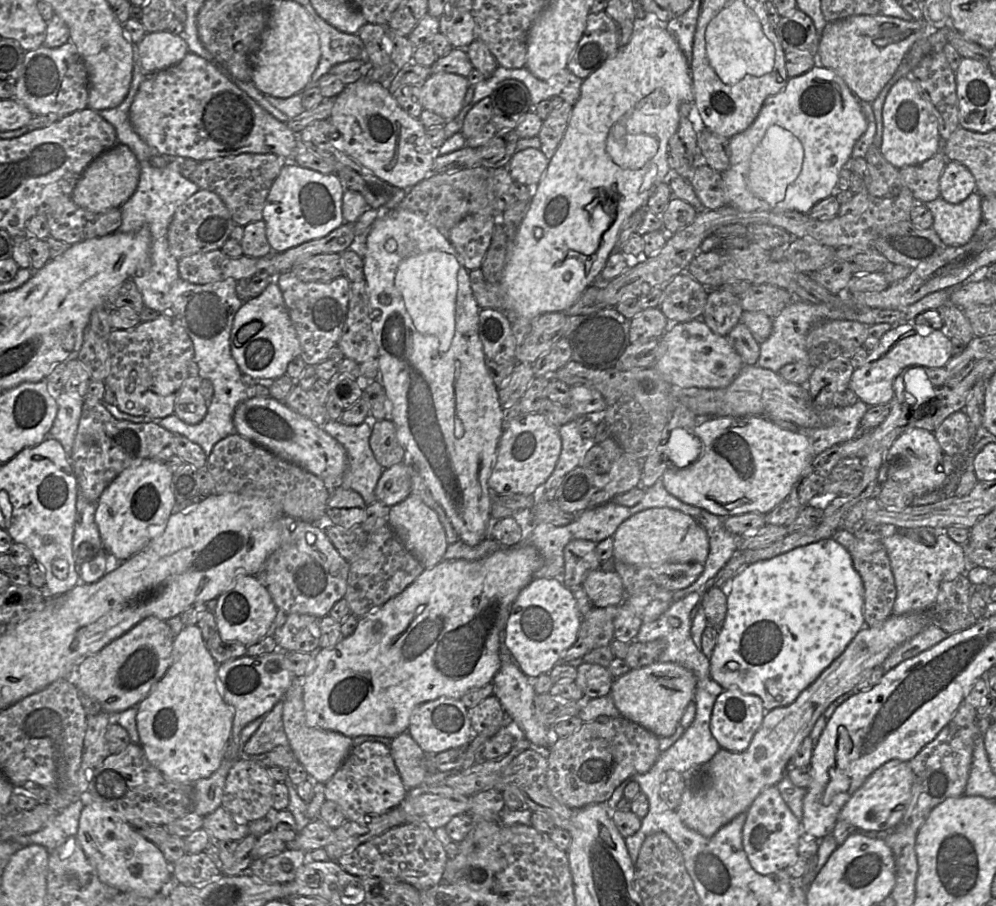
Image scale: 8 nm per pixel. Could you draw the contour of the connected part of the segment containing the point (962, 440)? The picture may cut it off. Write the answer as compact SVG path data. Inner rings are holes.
M963 410L952 413L933 432L944 454L961 456L971 445L975 429Z

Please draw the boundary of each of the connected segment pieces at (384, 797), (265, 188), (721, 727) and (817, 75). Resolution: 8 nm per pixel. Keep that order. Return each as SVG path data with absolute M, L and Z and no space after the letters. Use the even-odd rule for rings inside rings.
M379 742L354 746L338 771L325 784L326 800L337 803L347 821L367 822L399 806L407 795L390 748Z
M242 153L201 161L190 174L190 179L201 189L216 193L225 203L233 221L245 226L263 220L267 196L285 164L283 157L273 153Z
M724 690L715 700L710 731L721 749L743 752L760 728L764 715L759 697L739 690Z
M814 66L802 75L789 78L781 92L764 101L753 123L729 138L730 165L722 173L727 205L743 212L797 211L808 214L815 204L831 196L840 170L848 163L855 143L867 127L860 101L833 71Z

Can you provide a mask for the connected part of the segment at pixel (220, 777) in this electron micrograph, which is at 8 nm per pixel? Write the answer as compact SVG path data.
M224 760L208 778L197 780L193 786L194 811L204 817L221 807L227 775L236 760Z

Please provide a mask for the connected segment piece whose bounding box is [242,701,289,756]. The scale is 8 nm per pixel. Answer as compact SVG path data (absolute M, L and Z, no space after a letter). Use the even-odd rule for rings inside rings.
M279 701L266 714L263 722L243 747L242 756L253 756L289 744L283 727L283 702Z

